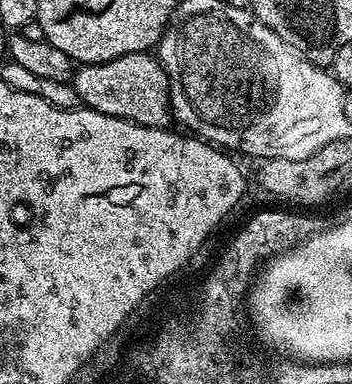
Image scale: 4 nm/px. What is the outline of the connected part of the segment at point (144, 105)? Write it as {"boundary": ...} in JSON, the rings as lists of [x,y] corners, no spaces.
{"boundary":[[[150,51],[125,54],[104,64],[76,67],[73,85],[80,101],[94,112],[132,120],[147,128],[172,127],[171,89],[167,87],[167,75],[162,64]]]}

